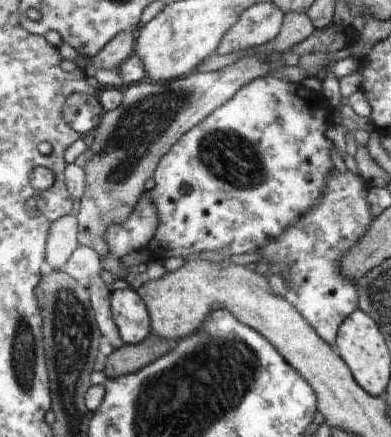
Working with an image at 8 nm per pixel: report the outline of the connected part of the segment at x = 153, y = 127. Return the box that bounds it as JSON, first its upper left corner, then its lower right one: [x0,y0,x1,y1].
[76,52,283,259]

